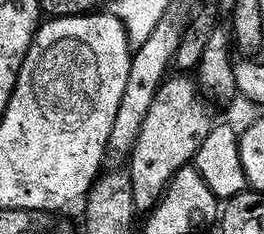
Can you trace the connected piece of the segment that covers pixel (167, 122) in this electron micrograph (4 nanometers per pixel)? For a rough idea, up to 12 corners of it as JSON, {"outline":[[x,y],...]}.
{"outline":[[197,80],[161,83],[126,163],[147,213],[214,119]]}

